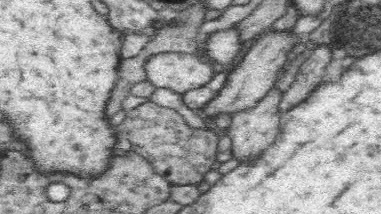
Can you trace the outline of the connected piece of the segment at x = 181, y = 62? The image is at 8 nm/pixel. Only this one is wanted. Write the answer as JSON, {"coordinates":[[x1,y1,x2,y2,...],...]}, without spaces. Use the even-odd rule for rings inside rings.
{"coordinates":[[164,52,152,55,145,62,145,69,148,80,155,88,169,88,180,94,208,84,215,75,212,64,196,54,192,55,183,52]]}

